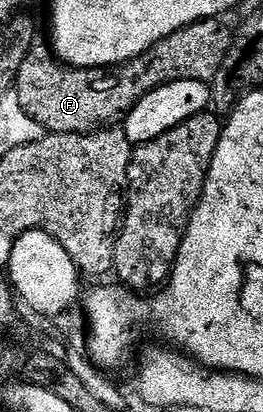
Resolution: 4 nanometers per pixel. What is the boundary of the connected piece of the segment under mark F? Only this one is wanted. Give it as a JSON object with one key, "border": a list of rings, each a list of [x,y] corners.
{"border":[[[218,19],[198,21],[168,35],[146,53],[108,69],[73,69],[64,65],[45,44],[35,44],[18,72],[20,107],[52,133],[96,133],[119,123],[152,91],[181,81],[213,82],[234,44],[234,33]]]}

